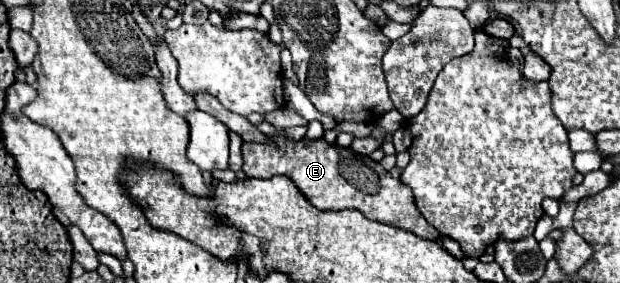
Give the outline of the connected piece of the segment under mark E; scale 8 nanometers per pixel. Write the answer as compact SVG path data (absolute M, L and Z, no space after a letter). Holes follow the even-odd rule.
M275 135L271 139L275 141L275 145L243 143L243 161L245 161L243 173L247 177L269 179L273 175L285 175L299 187L305 199L321 211L357 209L367 219L377 219L381 223L403 227L423 239L433 239L433 241L439 239L439 231L433 225L429 225L417 211L411 189L403 185L399 179L393 179L371 157L353 155L351 149L329 145L323 138L317 141L307 141L304 138L297 143L287 141L283 135ZM343 167L349 167L349 179L345 179Z

